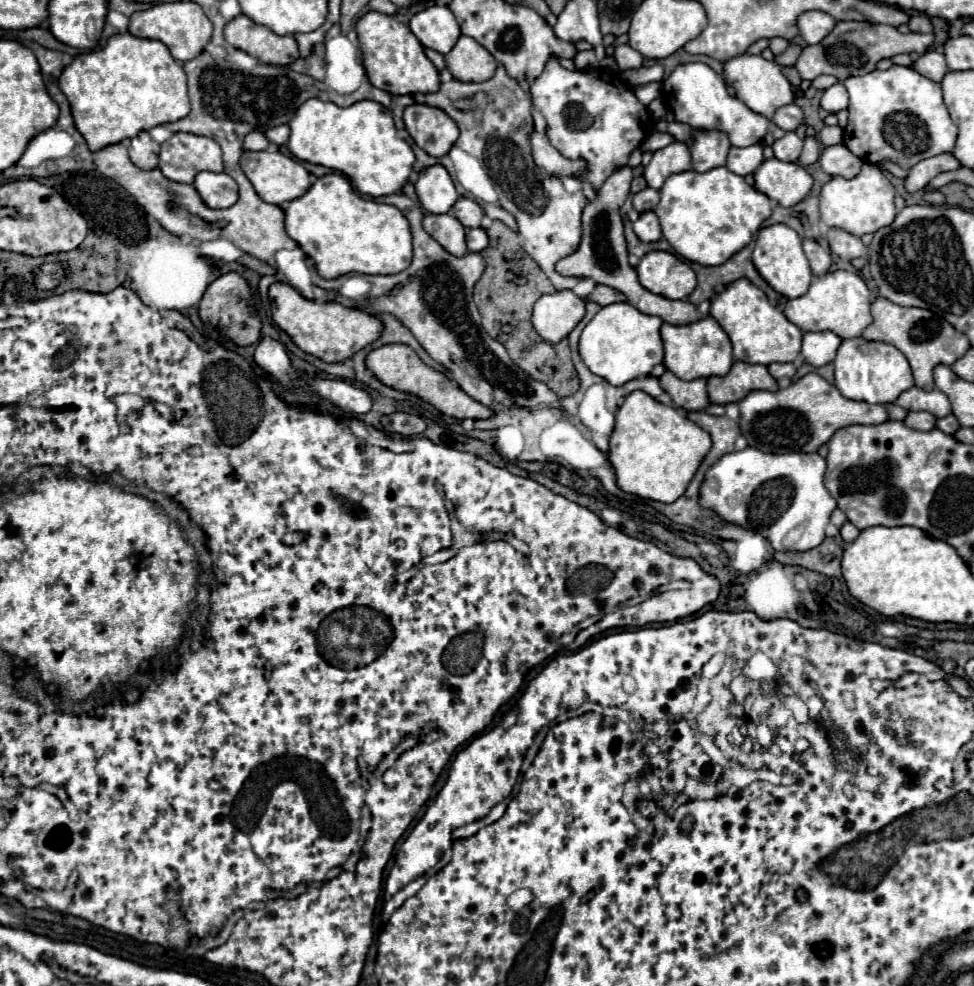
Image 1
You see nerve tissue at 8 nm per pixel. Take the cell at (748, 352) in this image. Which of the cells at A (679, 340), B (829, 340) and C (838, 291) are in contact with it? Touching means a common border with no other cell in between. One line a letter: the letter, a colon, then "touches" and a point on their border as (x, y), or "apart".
A: touches (725, 333)
B: touches (800, 344)
C: touches (791, 321)

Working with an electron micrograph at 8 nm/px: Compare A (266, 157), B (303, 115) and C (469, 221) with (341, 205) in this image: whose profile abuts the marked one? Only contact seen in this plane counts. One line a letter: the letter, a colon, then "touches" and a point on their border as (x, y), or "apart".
A: touches (300, 195)
B: touches (349, 180)
C: apart

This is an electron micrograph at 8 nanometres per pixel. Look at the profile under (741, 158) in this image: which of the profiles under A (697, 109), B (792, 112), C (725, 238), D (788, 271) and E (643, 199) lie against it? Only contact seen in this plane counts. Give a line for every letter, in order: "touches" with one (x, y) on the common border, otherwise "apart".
A: touches (746, 145)
B: apart
C: touches (733, 172)
D: apart
E: apart

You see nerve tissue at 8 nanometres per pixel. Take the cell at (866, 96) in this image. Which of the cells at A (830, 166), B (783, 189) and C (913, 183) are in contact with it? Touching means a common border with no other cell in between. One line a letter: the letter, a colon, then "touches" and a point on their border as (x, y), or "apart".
A: touches (853, 152)
B: apart
C: touches (929, 157)

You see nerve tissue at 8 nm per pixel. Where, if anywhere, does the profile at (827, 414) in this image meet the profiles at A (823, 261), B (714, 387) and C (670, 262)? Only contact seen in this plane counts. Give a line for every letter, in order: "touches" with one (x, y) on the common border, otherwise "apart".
A: apart
B: touches (758, 389)
C: apart

